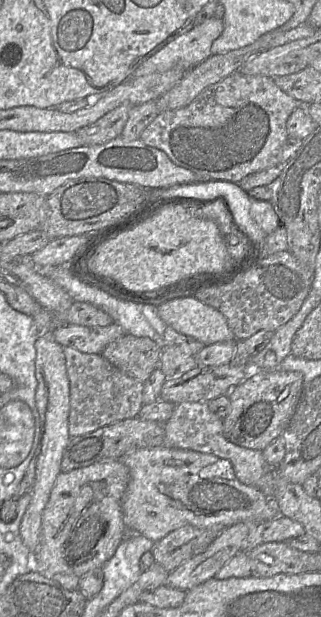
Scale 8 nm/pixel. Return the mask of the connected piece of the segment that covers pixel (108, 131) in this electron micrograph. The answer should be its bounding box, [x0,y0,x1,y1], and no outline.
[76,104,133,146]

